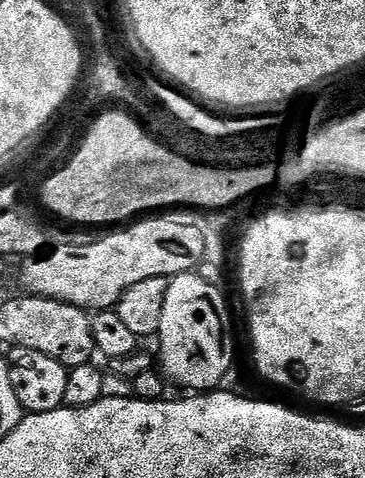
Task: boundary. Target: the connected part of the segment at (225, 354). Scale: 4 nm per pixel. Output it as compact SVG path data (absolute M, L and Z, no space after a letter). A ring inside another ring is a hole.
M196 271L180 273L169 280L158 334L158 365L169 382L177 381L188 391L216 391L221 388L219 380L221 373L228 368L231 352L227 316L224 316L226 307L226 301L220 301L216 295L215 286L202 279Z

